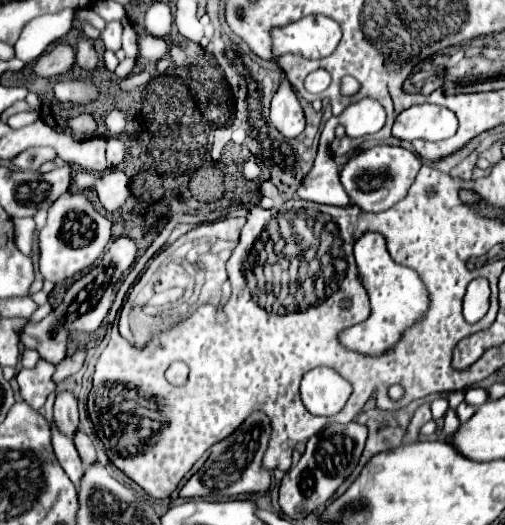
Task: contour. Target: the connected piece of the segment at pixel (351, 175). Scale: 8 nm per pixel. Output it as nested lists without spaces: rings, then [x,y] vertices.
[[[382,144],[348,160],[340,172],[340,182],[344,190],[348,192],[352,204],[362,208],[364,212],[378,214],[378,212],[388,210],[390,206],[394,206],[398,200],[406,196],[420,168],[422,168],[422,160],[414,152],[400,148],[400,146]]]

